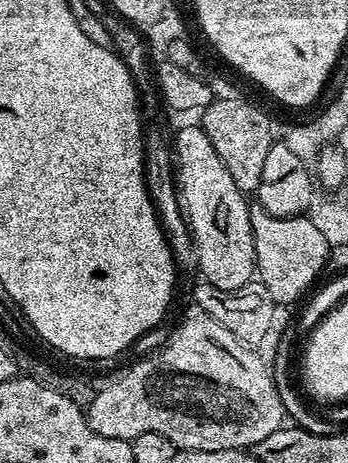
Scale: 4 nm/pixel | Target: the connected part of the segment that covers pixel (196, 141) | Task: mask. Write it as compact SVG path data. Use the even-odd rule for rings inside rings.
M200 126L185 127L178 133L177 139L175 135L175 170L177 173L177 189L182 208L185 212L185 218L189 225L189 234L193 236L193 245L195 248L196 266L201 266L204 282L215 285L219 289L227 289L234 291L240 287L248 287L255 275L257 266L257 258L255 257L255 245L253 244L253 234L251 233L251 221L249 220L250 204L245 203L246 196L235 185L235 181L231 181L231 173L227 173L227 165L223 165L223 161L219 161L219 153L215 153L215 145L211 145L211 141L207 141L207 133L201 131Z

